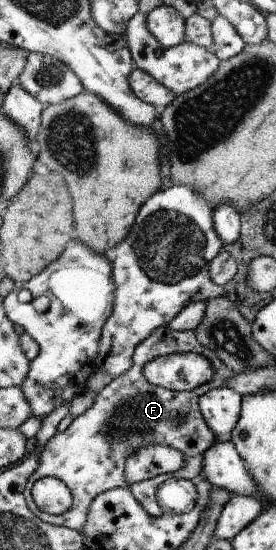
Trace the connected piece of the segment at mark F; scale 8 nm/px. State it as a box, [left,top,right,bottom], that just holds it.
[25,324,233,533]

